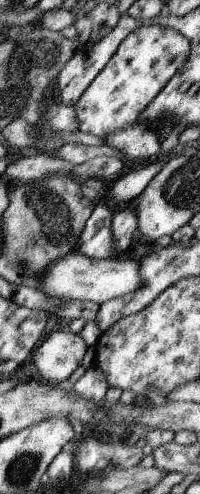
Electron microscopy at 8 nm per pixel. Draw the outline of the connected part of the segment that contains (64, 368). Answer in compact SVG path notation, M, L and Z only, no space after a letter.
M53 331L33 349L33 365L49 385L65 381L79 365L87 351L83 339L71 331Z

